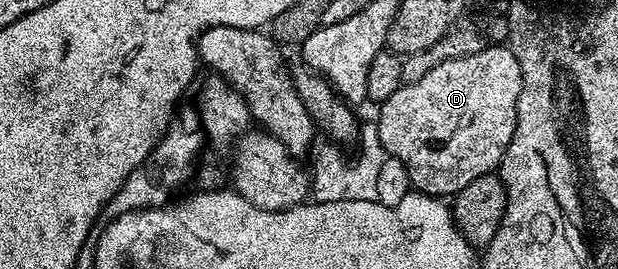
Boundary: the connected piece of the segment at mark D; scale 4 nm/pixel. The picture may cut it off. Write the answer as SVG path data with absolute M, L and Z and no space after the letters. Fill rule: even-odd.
M490 43L487 44L485 49L476 51L475 54L464 55L463 58L448 58L447 61L430 67L426 73L407 80L398 88L396 95L388 95L388 99L377 106L378 117L376 117L376 124L379 129L380 143L383 144L389 156L395 157L401 163L404 163L404 167L407 168L408 175L410 176L411 186L417 192L426 193L430 197L439 199L449 198L464 187L468 187L468 183L472 183L472 179L480 179L480 175L493 173L501 166L502 157L506 153L506 148L512 139L514 128L516 127L516 111L518 110L521 90L522 72L520 71L520 63L516 59L514 52L505 44L494 45L494 43Z

